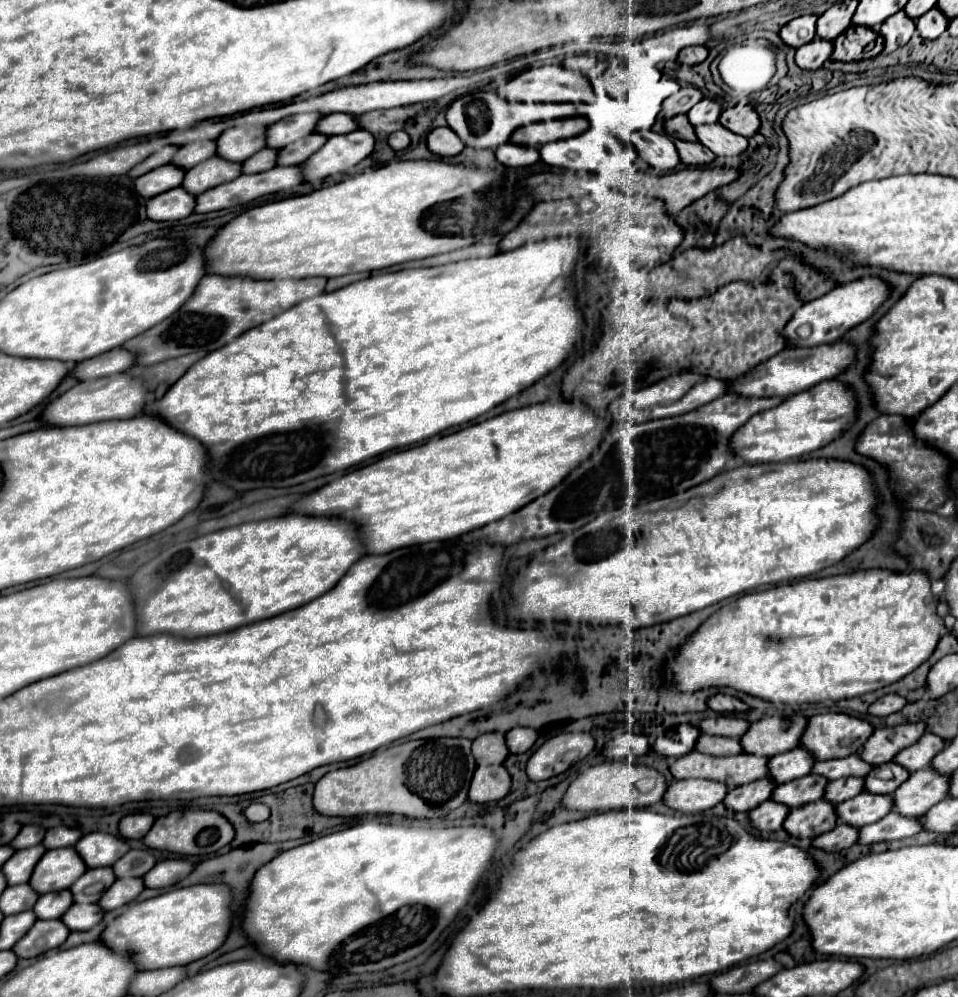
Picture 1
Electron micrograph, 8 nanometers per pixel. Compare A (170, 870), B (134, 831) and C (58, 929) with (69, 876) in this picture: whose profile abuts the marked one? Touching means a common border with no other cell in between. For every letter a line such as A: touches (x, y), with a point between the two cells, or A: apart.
A: apart
B: apart
C: apart

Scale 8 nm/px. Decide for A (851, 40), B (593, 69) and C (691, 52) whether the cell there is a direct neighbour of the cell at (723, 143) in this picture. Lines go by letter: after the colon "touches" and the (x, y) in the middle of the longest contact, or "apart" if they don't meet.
A: apart
B: apart
C: apart

